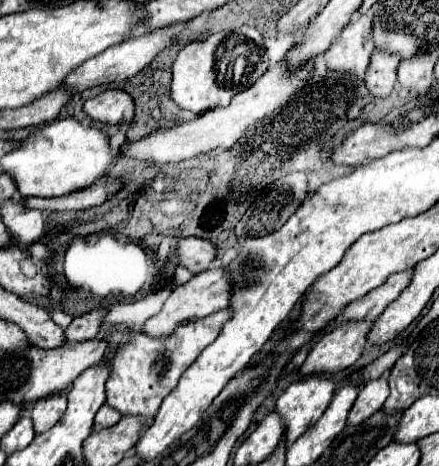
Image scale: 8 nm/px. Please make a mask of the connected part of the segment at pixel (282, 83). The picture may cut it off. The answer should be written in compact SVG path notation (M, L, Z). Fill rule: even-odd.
M279 61L277 65L269 67L265 71L265 75L261 79L257 79L249 89L237 93L227 107L213 107L211 111L205 111L197 119L191 119L191 121L179 123L179 125L167 127L163 131L153 131L147 137L143 137L141 141L125 143L121 147L121 153L125 157L147 161L147 163L179 163L179 161L185 161L185 159L191 159L191 157L197 157L197 155L215 161L215 157L221 151L229 149L235 141L239 141L239 137L245 135L245 131L247 131L249 125L261 121L267 115L271 115L277 109L281 109L289 101L289 97L299 87L303 87L305 83L305 80L297 79L293 73L289 73L289 67L285 67ZM209 153L213 153L213 155L205 157Z

